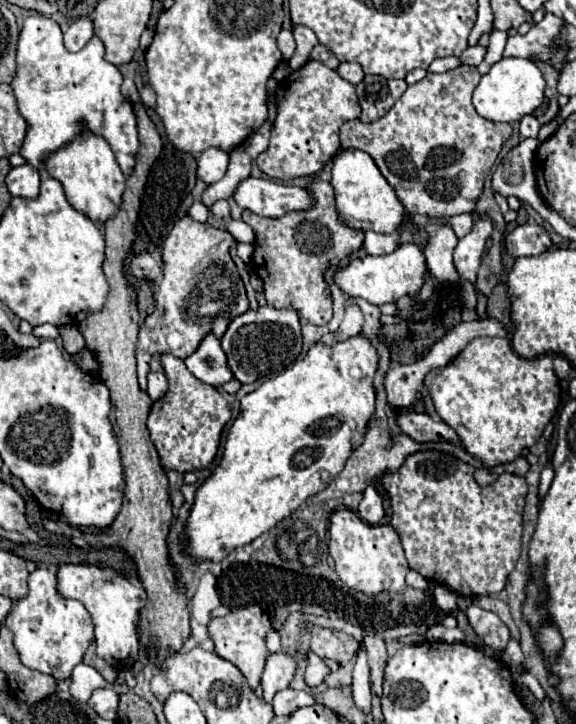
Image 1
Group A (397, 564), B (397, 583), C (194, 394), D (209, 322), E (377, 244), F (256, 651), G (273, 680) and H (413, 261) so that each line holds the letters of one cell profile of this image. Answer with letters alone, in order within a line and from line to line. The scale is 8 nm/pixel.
A B
C
D
E
F
G
H

